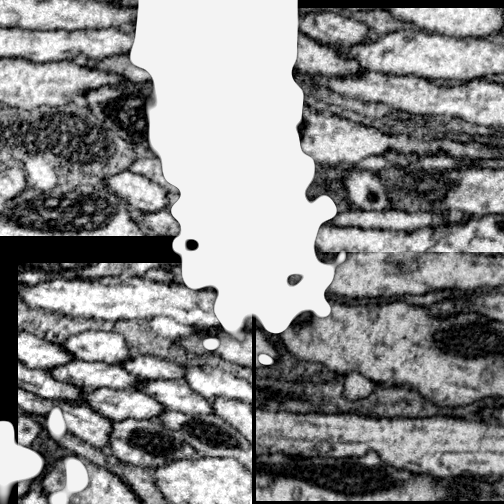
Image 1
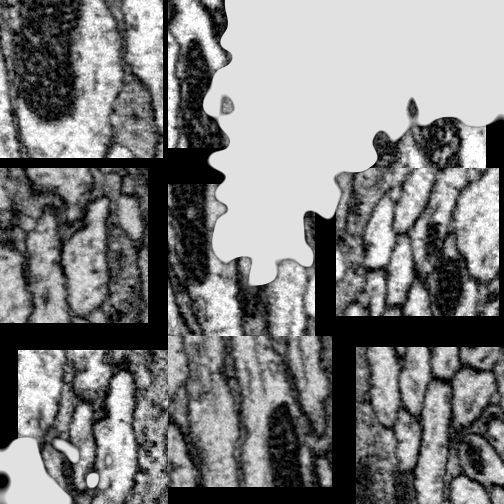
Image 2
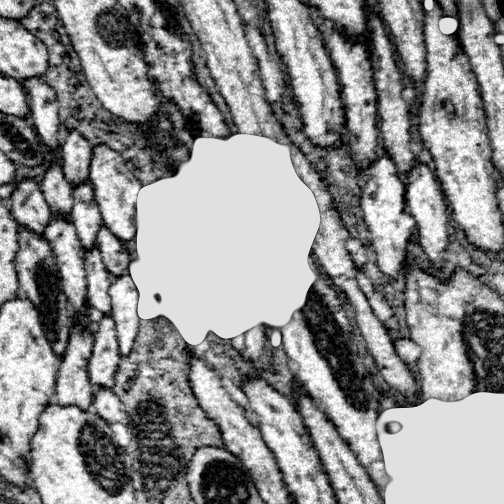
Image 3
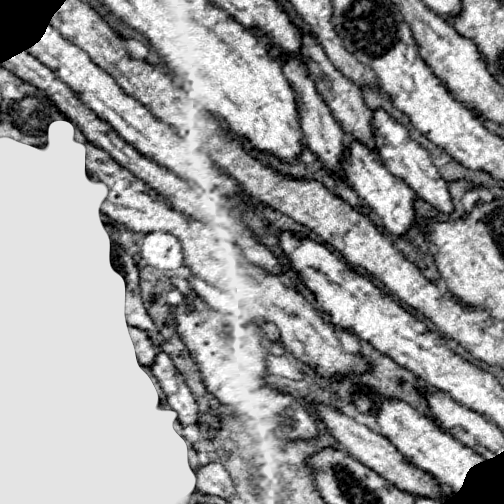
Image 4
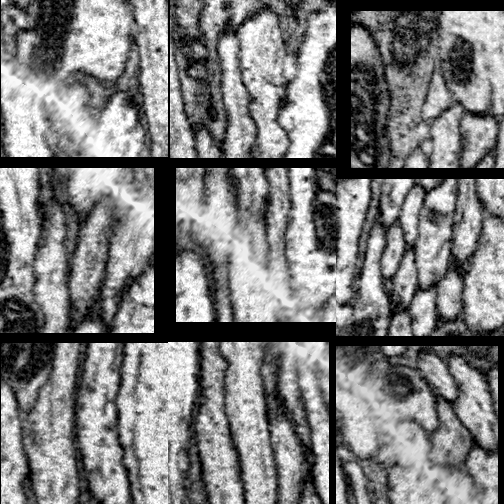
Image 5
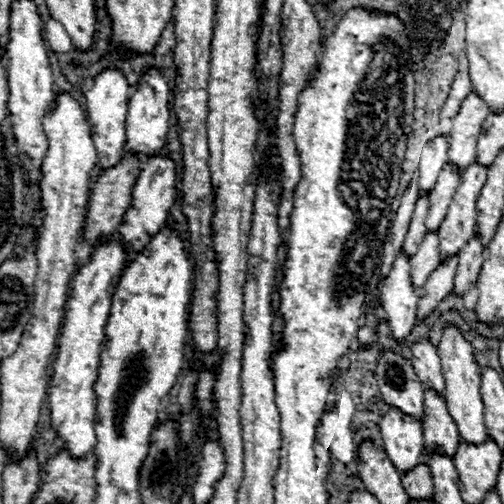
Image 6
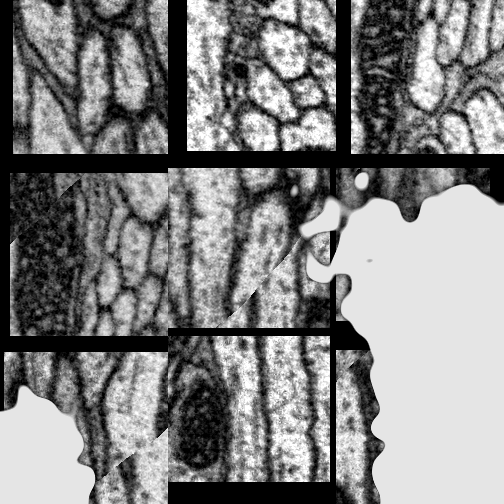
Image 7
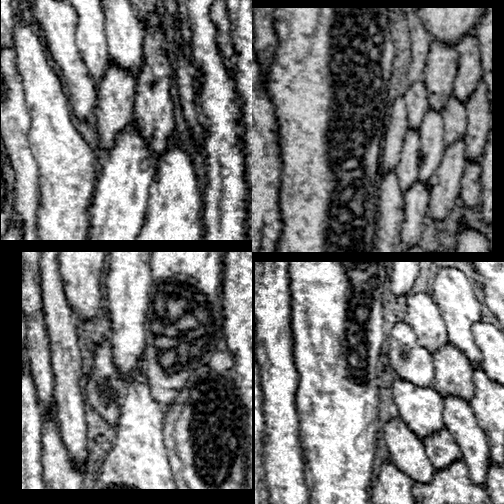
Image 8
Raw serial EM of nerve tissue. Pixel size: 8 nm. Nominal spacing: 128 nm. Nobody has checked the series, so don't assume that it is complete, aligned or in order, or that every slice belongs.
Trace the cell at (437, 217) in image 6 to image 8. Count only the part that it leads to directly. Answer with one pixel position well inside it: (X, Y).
(431, 133)

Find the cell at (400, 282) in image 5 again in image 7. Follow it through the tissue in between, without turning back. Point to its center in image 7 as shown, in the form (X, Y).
(451, 42)

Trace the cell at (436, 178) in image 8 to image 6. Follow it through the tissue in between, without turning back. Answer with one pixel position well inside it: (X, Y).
(440, 283)

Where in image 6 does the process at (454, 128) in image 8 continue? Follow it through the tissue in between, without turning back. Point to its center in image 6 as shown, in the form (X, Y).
(460, 225)

